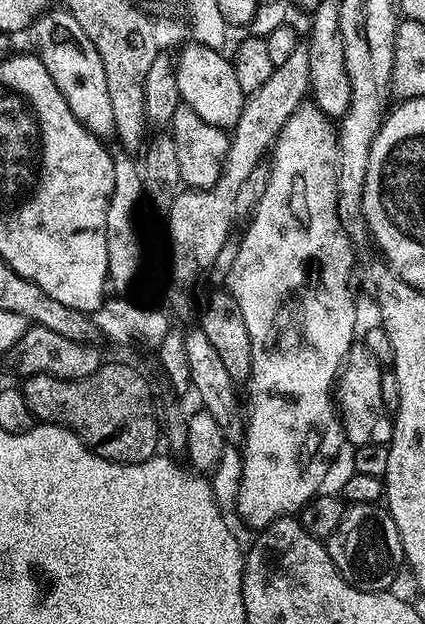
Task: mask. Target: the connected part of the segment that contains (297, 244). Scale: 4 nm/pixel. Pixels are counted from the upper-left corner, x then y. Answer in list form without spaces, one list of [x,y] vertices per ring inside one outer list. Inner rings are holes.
[[[305,104],[296,109],[290,116],[290,120],[286,120],[286,124],[282,128],[282,132],[276,137],[276,145],[272,147],[270,151],[270,165],[272,172],[270,174],[270,184],[266,184],[266,193],[260,197],[260,202],[250,214],[250,220],[252,223],[248,226],[248,231],[244,234],[244,239],[240,242],[240,251],[236,254],[236,259],[232,262],[232,271],[228,274],[228,283],[226,283],[227,289],[234,296],[234,300],[238,300],[238,308],[242,310],[243,319],[246,322],[246,329],[250,336],[250,349],[253,352],[253,362],[250,372],[246,379],[246,385],[248,385],[248,398],[246,394],[246,417],[244,420],[244,440],[242,443],[242,449],[244,449],[244,459],[240,462],[240,487],[236,490],[236,510],[240,513],[240,518],[246,525],[252,529],[252,532],[259,532],[265,530],[270,523],[279,518],[286,518],[295,515],[302,507],[308,503],[312,498],[315,498],[317,494],[321,493],[322,487],[320,486],[324,482],[324,477],[328,474],[328,469],[332,466],[332,458],[336,458],[340,454],[340,449],[346,446],[346,439],[344,436],[344,424],[338,417],[338,406],[334,401],[334,387],[337,385],[340,377],[340,371],[343,367],[344,360],[348,356],[348,351],[352,349],[354,345],[354,339],[352,337],[356,334],[356,302],[352,299],[352,290],[348,285],[353,285],[354,282],[354,270],[352,274],[352,249],[354,249],[354,243],[351,238],[346,236],[346,232],[342,228],[342,224],[338,220],[338,208],[336,207],[336,167],[340,164],[340,148],[338,145],[338,134],[334,129],[333,123],[325,117],[324,113],[319,110],[314,104]]]

